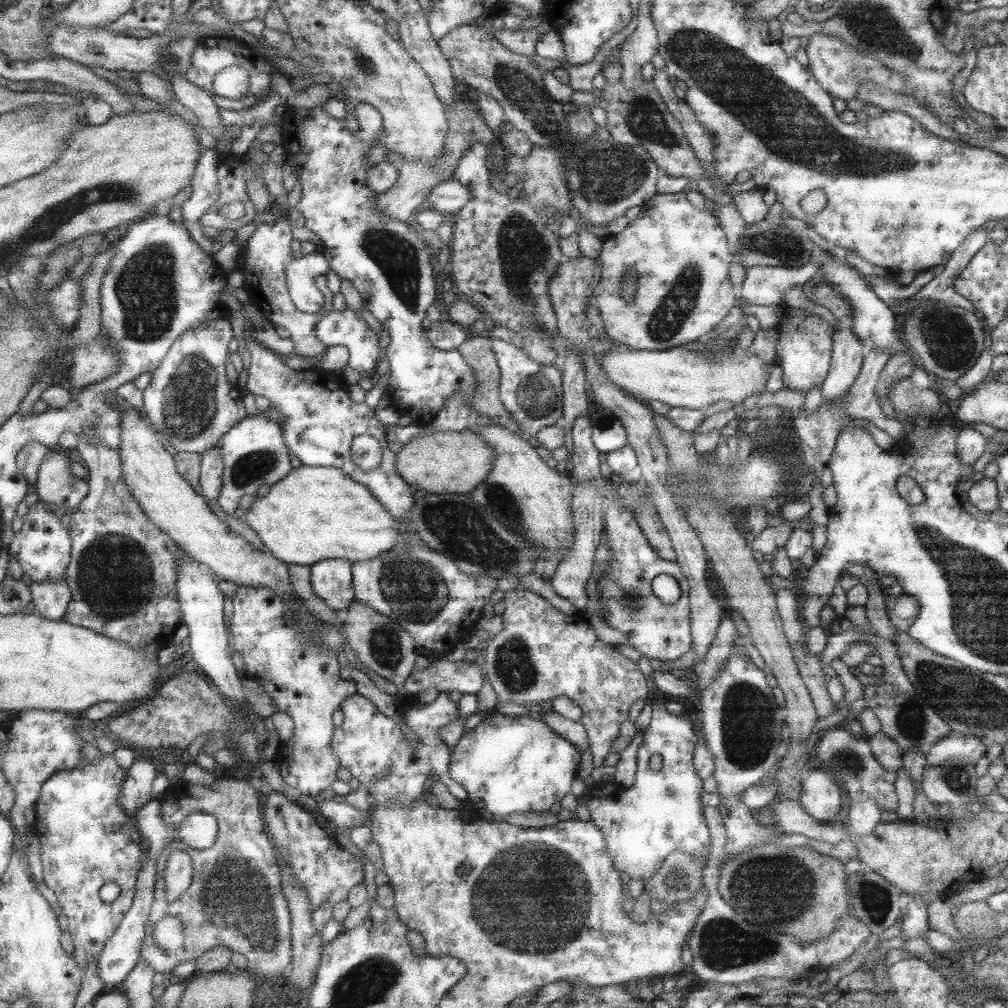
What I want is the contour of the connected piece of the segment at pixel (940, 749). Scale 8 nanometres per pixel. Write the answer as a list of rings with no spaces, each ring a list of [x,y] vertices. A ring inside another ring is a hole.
[[[949,731],[945,738],[939,738],[924,755],[925,768],[943,766],[949,760],[961,760],[965,764],[975,765],[985,752],[986,748],[979,738]]]

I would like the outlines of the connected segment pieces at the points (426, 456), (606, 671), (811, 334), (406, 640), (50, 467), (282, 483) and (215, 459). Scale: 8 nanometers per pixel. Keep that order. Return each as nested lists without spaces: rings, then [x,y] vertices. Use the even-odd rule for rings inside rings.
[[[472,429],[461,432],[426,432],[409,444],[403,445],[397,454],[398,473],[412,484],[415,490],[425,490],[433,494],[471,494],[481,483],[486,482],[496,463],[495,449]]]
[[[513,587],[506,590],[503,594],[503,606],[504,610],[501,615],[503,617],[503,630],[496,635],[492,635],[492,639],[485,650],[486,661],[484,662],[484,671],[490,682],[490,685],[497,694],[497,701],[499,704],[505,704],[505,702],[515,702],[515,704],[525,704],[530,702],[543,702],[556,696],[564,696],[570,698],[581,709],[581,716],[579,722],[584,726],[584,731],[587,736],[587,743],[589,743],[589,754],[593,757],[593,769],[602,768],[604,764],[605,756],[610,752],[612,742],[617,738],[619,732],[619,725],[627,718],[627,710],[629,706],[639,700],[643,699],[647,692],[647,678],[641,674],[636,662],[632,662],[625,658],[625,652],[623,648],[618,647],[614,649],[614,646],[608,643],[603,643],[595,637],[595,633],[589,623],[580,614],[565,615],[558,609],[555,609],[552,605],[549,605],[547,601],[540,595],[532,593],[525,588]]]
[[[785,308],[784,318],[776,322],[775,330],[778,340],[774,363],[781,367],[783,388],[805,395],[810,388],[820,386],[829,368],[831,327],[807,311]]]
[[[353,601],[347,608],[343,631],[348,646],[356,658],[379,676],[390,680],[395,685],[404,684],[415,670],[415,662],[421,654],[414,636],[399,625],[390,616],[374,609],[371,605]]]
[[[55,449],[50,451],[39,469],[36,482],[36,494],[40,501],[58,506],[67,505],[71,509],[78,508],[86,498],[89,483],[71,474],[70,462],[67,452]]]
[[[301,464],[300,467],[294,468],[283,480],[279,480],[278,483],[274,484],[274,487],[271,488],[271,492],[268,492],[266,495],[254,499],[248,507],[248,510],[245,510],[244,514],[246,518],[246,524],[256,532],[260,537],[263,545],[269,549],[270,554],[282,560],[284,563],[289,564],[300,564],[301,566],[311,566],[321,562],[321,560],[342,558],[347,559],[352,562],[352,564],[363,562],[364,560],[374,559],[376,556],[379,556],[383,552],[389,552],[397,546],[398,534],[400,533],[400,528],[396,523],[396,520],[392,519],[390,512],[387,512],[387,509],[375,498],[373,492],[370,488],[367,488],[367,485],[363,484],[360,481],[356,481],[353,477],[347,476],[346,472],[343,472],[342,468],[327,468],[320,466],[305,466]]]
[[[220,448],[207,450],[202,455],[202,469],[200,476],[200,487],[202,495],[207,500],[218,502],[222,494],[224,462]]]

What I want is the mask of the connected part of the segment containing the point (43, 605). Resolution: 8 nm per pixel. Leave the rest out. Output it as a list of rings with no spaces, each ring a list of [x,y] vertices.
[[[65,578],[61,582],[35,582],[30,589],[34,612],[49,620],[63,620],[73,597]]]

